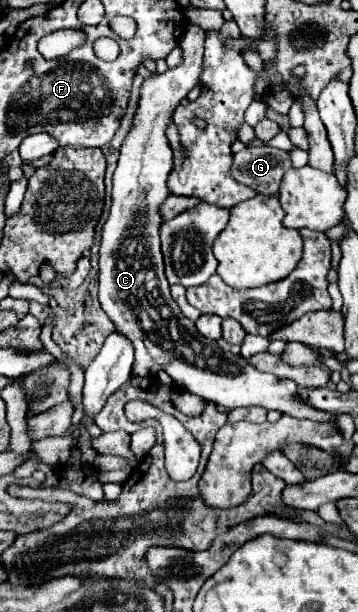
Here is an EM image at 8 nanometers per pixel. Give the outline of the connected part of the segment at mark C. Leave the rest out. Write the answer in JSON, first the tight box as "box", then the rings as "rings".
{"box":[98,24,340,431],"rings":[[[191,24],[187,25],[179,43],[183,51],[184,63],[182,63],[180,67],[176,67],[176,69],[168,69],[164,75],[158,75],[158,73],[152,75],[152,77],[146,79],[144,85],[142,85],[138,113],[136,113],[134,125],[132,125],[132,129],[130,129],[130,133],[128,133],[128,137],[126,137],[126,141],[124,141],[124,145],[122,145],[120,159],[118,159],[118,167],[116,167],[116,171],[114,171],[112,207],[110,207],[110,215],[108,215],[108,219],[106,219],[106,223],[104,223],[104,229],[102,229],[102,243],[100,243],[100,287],[98,287],[98,291],[100,291],[100,305],[102,305],[104,313],[110,317],[110,321],[114,323],[116,331],[118,331],[120,335],[124,335],[126,339],[130,339],[130,343],[134,345],[134,365],[132,365],[132,375],[138,375],[138,377],[152,377],[152,375],[156,375],[158,371],[166,371],[166,373],[174,379],[174,383],[176,383],[180,389],[186,389],[186,391],[190,391],[190,393],[196,393],[196,395],[200,395],[202,399],[208,399],[208,401],[212,401],[212,403],[216,403],[216,405],[222,405],[222,407],[226,407],[226,409],[258,405],[258,407],[264,407],[264,409],[268,409],[268,411],[270,411],[270,409],[276,409],[276,411],[280,411],[280,413],[284,413],[284,415],[290,415],[290,417],[296,417],[296,419],[310,419],[310,421],[318,421],[318,423],[330,423],[332,427],[336,427],[336,429],[340,431],[340,427],[338,427],[338,415],[324,413],[324,411],[320,411],[320,409],[314,409],[310,403],[302,401],[302,399],[298,397],[298,385],[296,385],[294,381],[290,381],[290,379],[278,379],[278,377],[272,375],[272,373],[262,373],[262,371],[254,369],[242,355],[232,355],[232,353],[228,353],[228,351],[222,351],[222,349],[218,347],[216,341],[210,341],[210,339],[202,337],[202,335],[196,331],[194,323],[188,321],[188,319],[182,315],[180,307],[172,301],[170,287],[168,287],[168,281],[166,281],[166,275],[164,275],[162,251],[160,251],[160,223],[162,223],[162,217],[158,215],[158,205],[170,195],[170,193],[168,193],[168,187],[166,187],[166,179],[168,179],[168,175],[170,175],[170,171],[172,171],[172,167],[174,167],[174,165],[172,165],[172,149],[170,149],[170,143],[168,143],[164,131],[166,131],[166,127],[168,127],[168,123],[170,123],[170,119],[172,119],[172,111],[174,111],[174,109],[180,105],[180,101],[182,101],[182,99],[184,99],[184,97],[200,83],[200,75],[202,75],[202,71],[204,71],[203,53],[205,38],[206,32],[201,27]]]}

